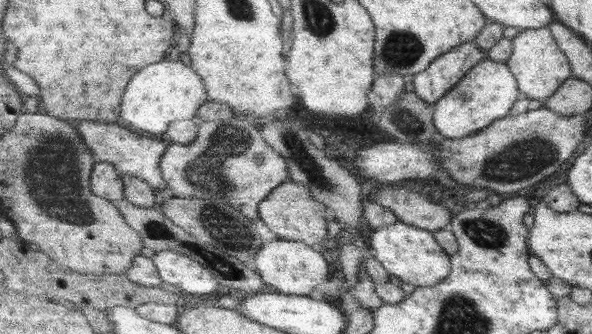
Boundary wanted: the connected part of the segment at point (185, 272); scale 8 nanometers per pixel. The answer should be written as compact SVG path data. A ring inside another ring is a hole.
M177 251L157 252L152 257L158 273L164 282L180 291L204 297L215 297L218 281L210 269L193 257Z

